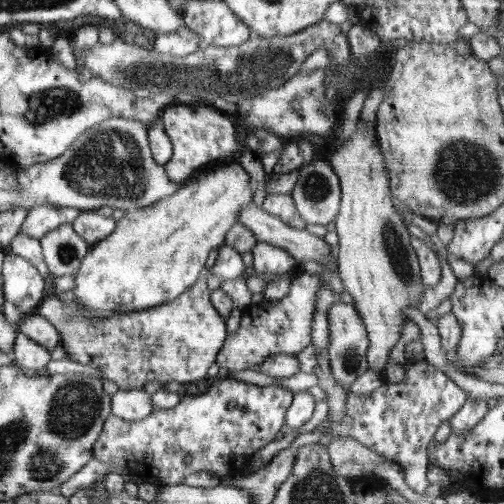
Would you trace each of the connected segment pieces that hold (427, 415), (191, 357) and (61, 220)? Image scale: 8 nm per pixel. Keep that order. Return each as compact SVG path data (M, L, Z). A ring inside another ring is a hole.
M410 362L406 368L406 377L401 382L385 383L376 388L372 393L364 396L355 395L350 391L347 396L347 416L343 420L332 421L332 437L322 438L318 444L327 448L330 439L335 439L336 437L355 438L366 448L373 450L380 456L386 457L388 460L397 462L403 468L406 484L414 492L426 495L430 487L426 479L426 472L428 472L428 465L430 463L429 455L426 453L428 443L433 439L438 426L442 422L446 422L446 420L450 420L463 407L467 399L464 390L448 378L444 372L436 370L434 366L426 362Z
M202 272L186 292L167 303L144 310L113 314L108 318L85 316L85 308L75 302L73 290L44 296L36 311L58 329L60 344L70 360L98 368L104 374L105 380L116 382L120 390L142 389L147 382L155 380L162 383L173 380L181 383L201 381L208 378L208 368L216 363L228 334L225 320L212 304L211 290L206 285L207 276L207 272Z
M39 205L28 211L21 231L35 239L41 239L46 233L55 230L62 224L73 223L79 214L77 209Z

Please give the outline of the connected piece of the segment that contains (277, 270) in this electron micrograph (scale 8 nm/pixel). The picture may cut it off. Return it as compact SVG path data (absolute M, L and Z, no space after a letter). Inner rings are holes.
M257 242L251 252L255 275L280 274L285 276L290 270L299 268L297 260L286 249L273 244Z

